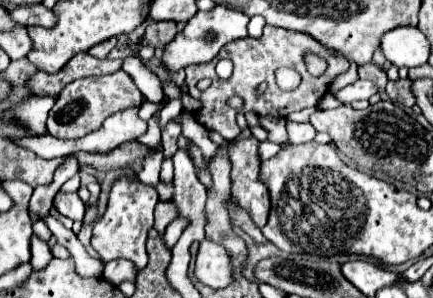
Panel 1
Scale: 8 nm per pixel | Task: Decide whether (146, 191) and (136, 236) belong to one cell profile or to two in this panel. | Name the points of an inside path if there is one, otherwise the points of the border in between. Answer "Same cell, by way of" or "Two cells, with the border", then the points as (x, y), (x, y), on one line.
Same cell, by way of (136, 214)

